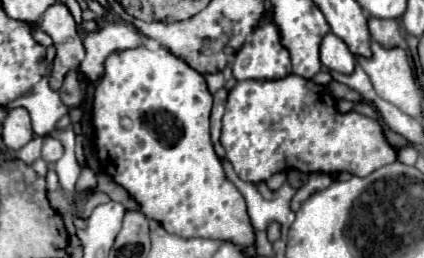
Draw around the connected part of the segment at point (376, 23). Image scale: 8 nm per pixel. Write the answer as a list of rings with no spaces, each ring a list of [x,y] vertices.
[[[369,18],[369,32],[371,32],[371,38],[377,40],[385,48],[391,48],[391,46],[407,48],[405,38],[401,34],[401,28],[399,28],[399,22],[397,20]]]

